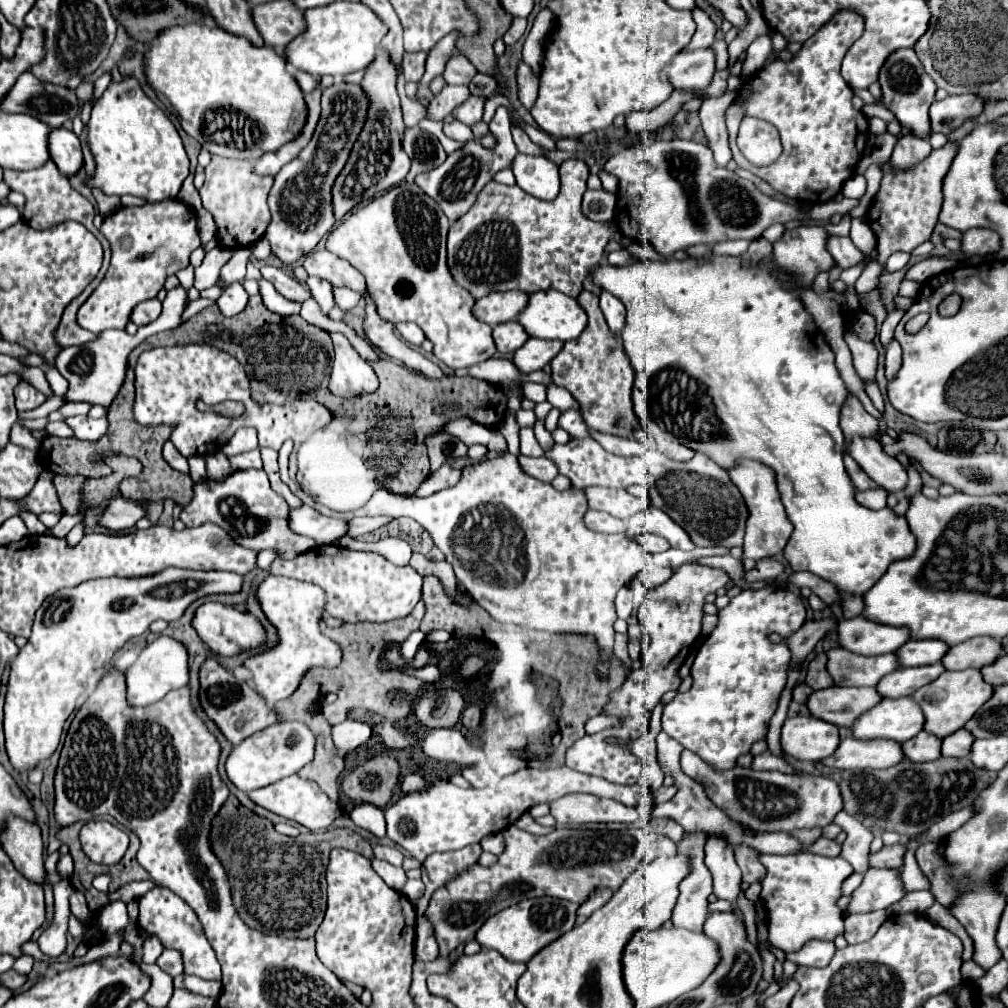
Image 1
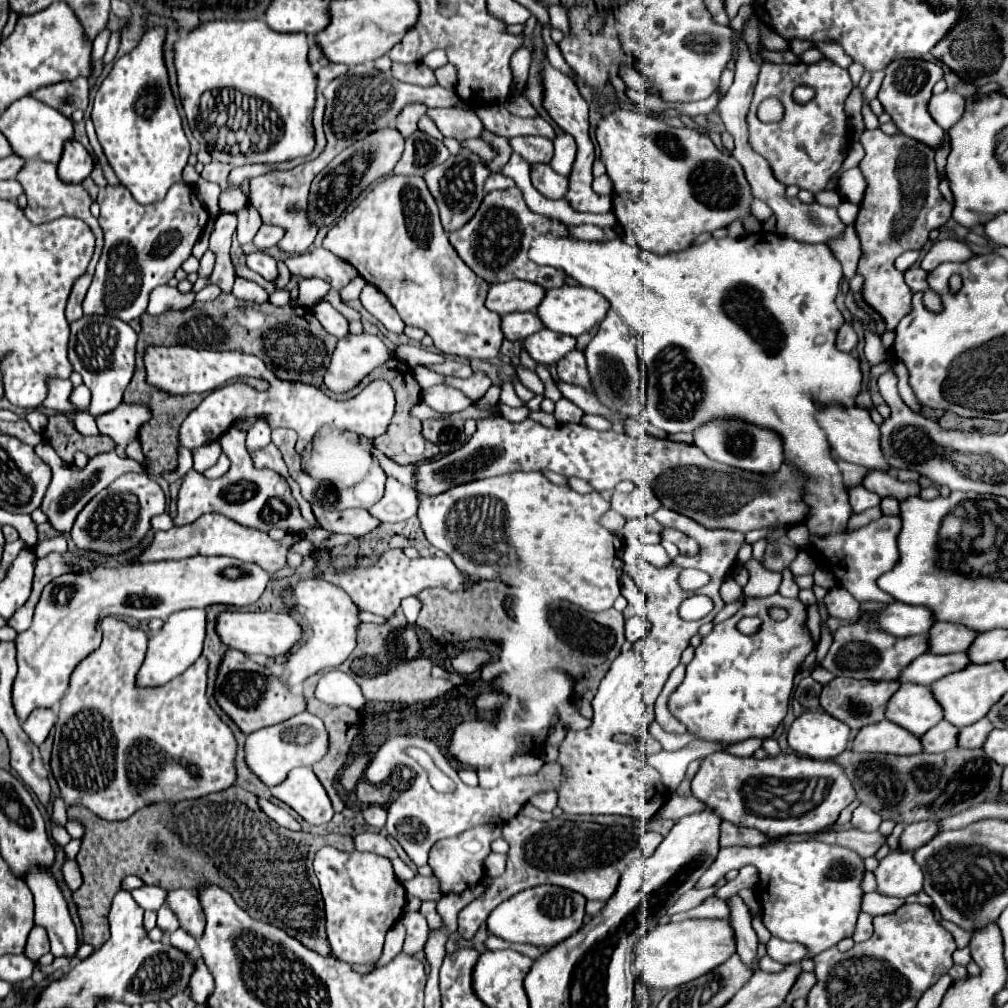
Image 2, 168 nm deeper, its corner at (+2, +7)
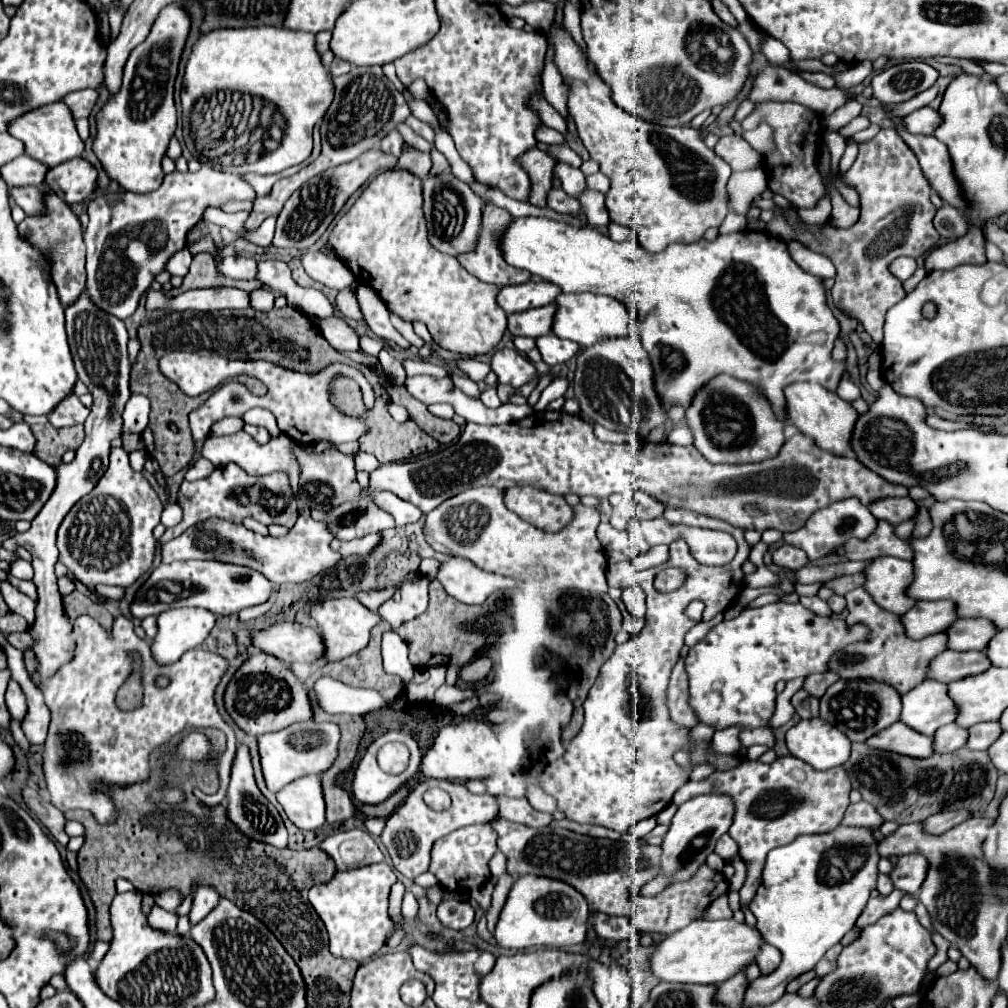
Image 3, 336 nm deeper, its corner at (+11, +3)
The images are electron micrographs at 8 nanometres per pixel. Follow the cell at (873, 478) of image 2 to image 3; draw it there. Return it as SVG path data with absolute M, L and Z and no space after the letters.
M893 497L893 499L879 499L869 505L869 511L875 515L875 519L883 519L897 527L899 523L915 517L917 503L911 497Z

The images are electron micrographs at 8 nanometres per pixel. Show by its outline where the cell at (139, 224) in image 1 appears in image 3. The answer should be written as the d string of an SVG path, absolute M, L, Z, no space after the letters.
M203 165L197 173L181 173L173 171L165 175L165 181L157 191L151 193L109 193L103 197L97 197L89 203L89 227L85 231L85 245L87 245L87 291L91 301L119 317L127 319L137 309L137 303L141 295L151 287L151 281L157 273L165 269L167 259L181 251L187 241L187 231L195 227L195 223L201 221L207 207L221 207L227 201L253 201L257 197L255 189L241 177L241 175L229 175L223 171L215 171L209 165Z

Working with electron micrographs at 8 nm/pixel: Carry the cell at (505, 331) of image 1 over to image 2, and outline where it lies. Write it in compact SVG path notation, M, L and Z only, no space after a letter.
M508 313L502 315L502 331L508 341L522 341L528 335L544 329L536 313Z

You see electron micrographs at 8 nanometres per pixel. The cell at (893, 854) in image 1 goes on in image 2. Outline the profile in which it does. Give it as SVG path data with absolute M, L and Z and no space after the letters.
M920 821L920 823L906 825L904 833L900 835L898 849L914 853L918 847L928 843L936 833L938 833L938 823L936 821Z

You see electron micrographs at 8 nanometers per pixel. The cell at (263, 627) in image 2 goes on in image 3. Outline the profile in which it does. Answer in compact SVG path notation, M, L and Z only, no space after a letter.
M277 623L253 635L255 647L279 657L281 661L315 663L323 657L321 635L299 623Z

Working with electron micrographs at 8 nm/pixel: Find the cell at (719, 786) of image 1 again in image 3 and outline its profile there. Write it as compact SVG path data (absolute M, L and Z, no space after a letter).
M789 755L775 759L771 765L745 761L731 771L713 773L705 781L689 781L677 789L673 803L679 807L703 793L725 793L733 797L737 811L729 835L737 841L739 855L747 865L747 879L741 887L741 903L749 905L761 883L767 853L779 845L791 843L801 833L829 833L835 829L849 807L849 791L851 781L847 779L847 771L843 767L815 771L807 763Z

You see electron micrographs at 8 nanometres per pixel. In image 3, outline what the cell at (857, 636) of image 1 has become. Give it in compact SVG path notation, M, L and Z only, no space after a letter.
M919 601L901 617L911 639L923 639L927 635L947 631L955 619L959 617L955 615L955 603L951 601Z

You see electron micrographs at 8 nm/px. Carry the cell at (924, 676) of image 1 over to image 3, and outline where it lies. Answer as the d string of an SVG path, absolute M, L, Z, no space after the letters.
M945 651L943 655L937 655L929 665L929 677L941 683L959 681L971 675L979 675L987 671L991 663L987 663L987 655L983 651Z

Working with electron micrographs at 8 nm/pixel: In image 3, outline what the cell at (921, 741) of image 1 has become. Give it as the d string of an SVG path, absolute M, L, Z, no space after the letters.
M957 723L945 725L935 733L935 753L951 753L967 743L967 729Z

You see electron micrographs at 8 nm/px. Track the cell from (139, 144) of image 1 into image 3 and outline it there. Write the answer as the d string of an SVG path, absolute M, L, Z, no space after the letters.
M181 3L163 7L151 25L147 39L131 51L123 71L121 91L97 115L97 137L93 141L93 151L109 177L115 179L125 191L155 191L165 177L161 171L161 159L177 127L173 93L189 31L191 15Z

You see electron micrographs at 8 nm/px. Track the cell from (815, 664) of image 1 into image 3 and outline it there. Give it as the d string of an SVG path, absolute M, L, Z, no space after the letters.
M835 671L817 673L817 675L811 675L811 677L807 677L807 679L805 679L803 689L805 689L809 695L813 695L813 697L821 699L821 697L825 695L825 691L827 691L835 681L839 681L839 679L841 679L841 677L839 677L839 675L835 675Z

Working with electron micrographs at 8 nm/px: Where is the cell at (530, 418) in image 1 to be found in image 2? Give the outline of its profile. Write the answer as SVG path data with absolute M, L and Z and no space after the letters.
M502 381L502 395L500 395L500 403L510 405L510 407L524 407L526 403L516 395L512 381Z

